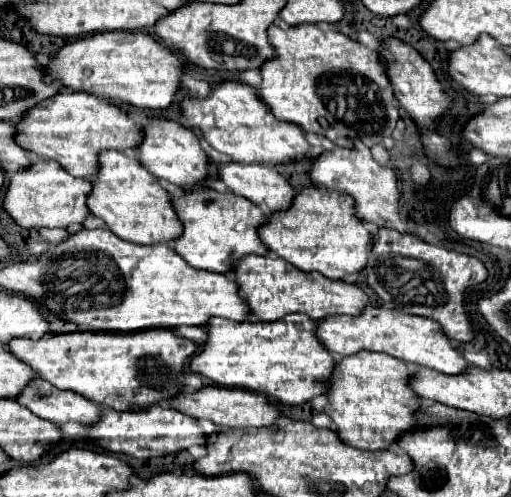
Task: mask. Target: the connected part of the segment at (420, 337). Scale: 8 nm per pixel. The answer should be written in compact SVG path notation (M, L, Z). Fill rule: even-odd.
M369 306L359 318L347 318L347 316L329 318L327 322L317 322L317 336L337 360L353 356L361 350L369 350L369 352L385 352L399 360L425 366L443 374L463 374L469 368L467 360L445 336L439 322L403 314L397 310Z

